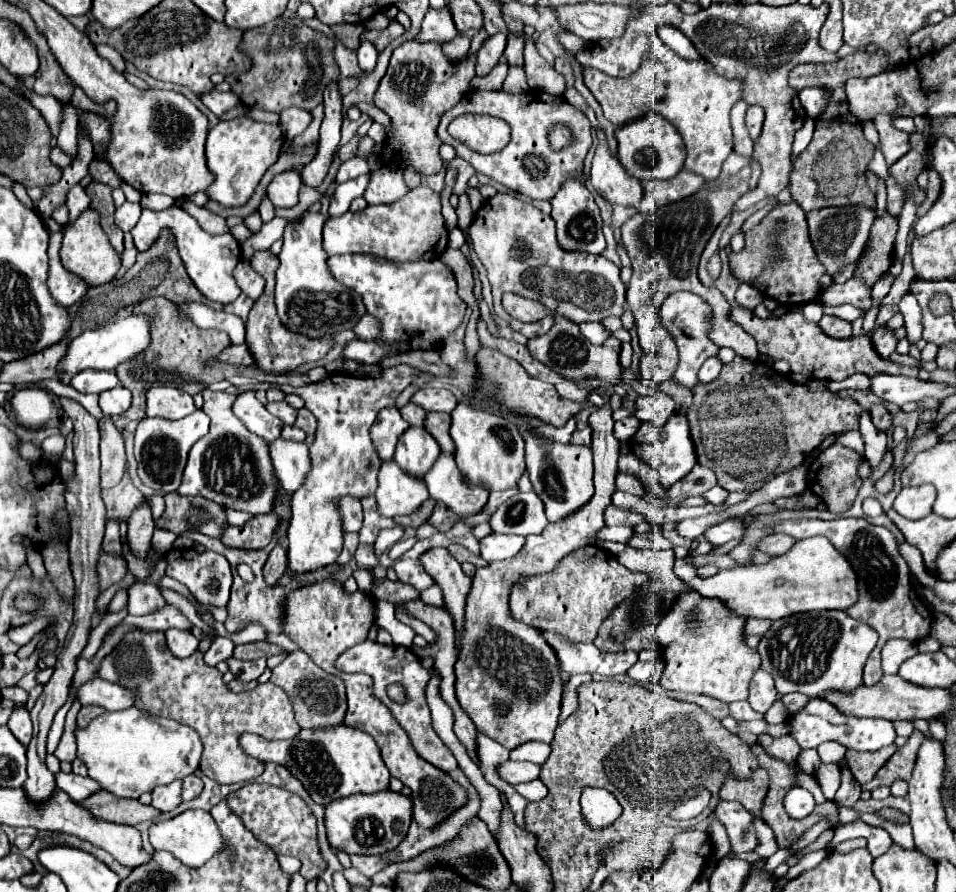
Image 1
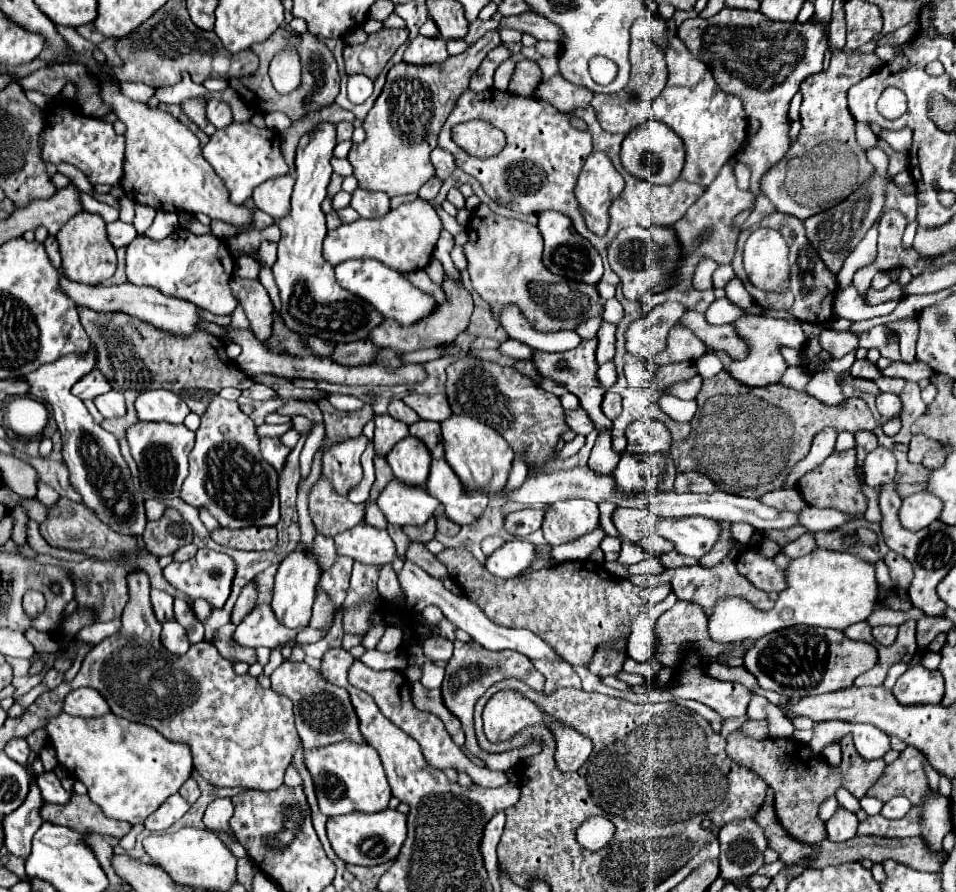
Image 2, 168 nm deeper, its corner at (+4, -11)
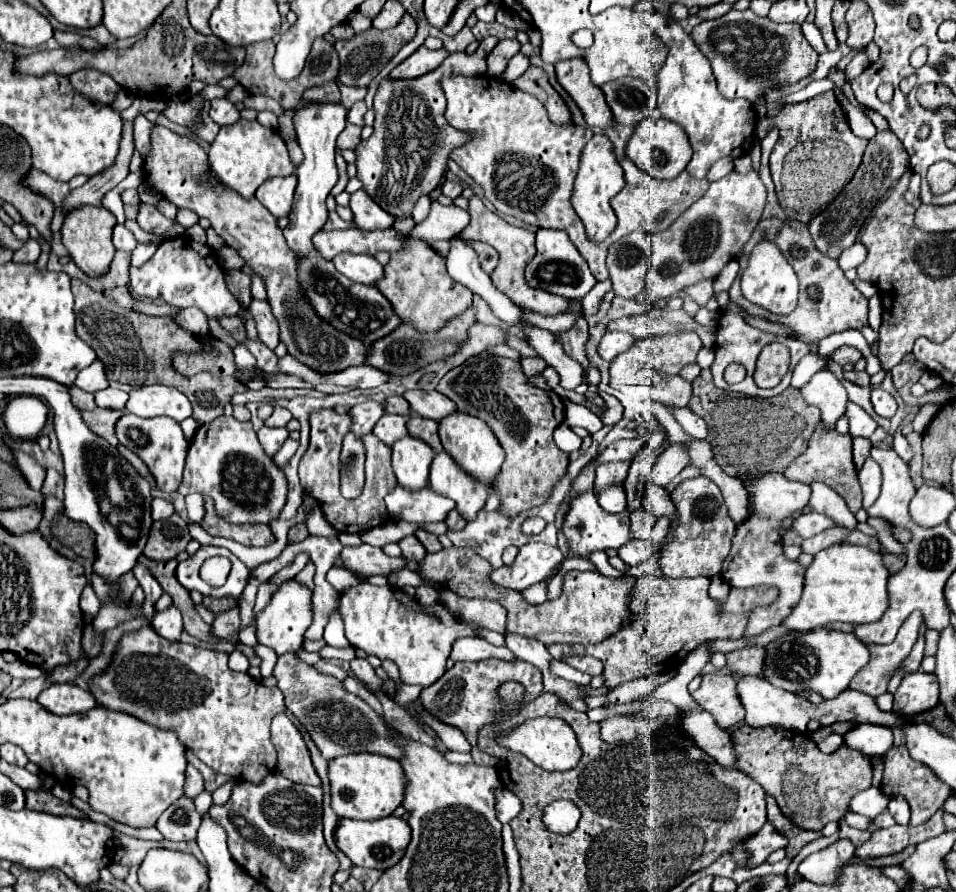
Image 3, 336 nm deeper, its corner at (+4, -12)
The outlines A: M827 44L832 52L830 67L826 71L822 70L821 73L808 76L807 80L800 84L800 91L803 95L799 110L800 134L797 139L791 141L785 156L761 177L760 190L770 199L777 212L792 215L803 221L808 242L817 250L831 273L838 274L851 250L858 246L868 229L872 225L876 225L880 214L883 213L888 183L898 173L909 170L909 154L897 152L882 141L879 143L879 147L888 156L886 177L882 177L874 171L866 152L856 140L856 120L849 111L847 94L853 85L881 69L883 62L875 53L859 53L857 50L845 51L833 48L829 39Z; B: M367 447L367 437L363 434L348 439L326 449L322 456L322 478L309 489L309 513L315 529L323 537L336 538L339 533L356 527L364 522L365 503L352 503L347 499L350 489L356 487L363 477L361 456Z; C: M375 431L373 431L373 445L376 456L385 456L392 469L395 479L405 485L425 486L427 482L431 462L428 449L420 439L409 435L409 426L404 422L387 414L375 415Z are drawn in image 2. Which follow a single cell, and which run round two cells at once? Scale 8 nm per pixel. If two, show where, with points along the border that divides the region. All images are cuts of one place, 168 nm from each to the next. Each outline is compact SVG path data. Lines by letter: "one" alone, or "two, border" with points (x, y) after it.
A: two, border (874, 171), (842, 200), (812, 216), (808, 216), (803, 222)
B: two, border (322, 478), (325, 477), (339, 494), (346, 496)
C: two, border (408, 433), (396, 444), (384, 455)

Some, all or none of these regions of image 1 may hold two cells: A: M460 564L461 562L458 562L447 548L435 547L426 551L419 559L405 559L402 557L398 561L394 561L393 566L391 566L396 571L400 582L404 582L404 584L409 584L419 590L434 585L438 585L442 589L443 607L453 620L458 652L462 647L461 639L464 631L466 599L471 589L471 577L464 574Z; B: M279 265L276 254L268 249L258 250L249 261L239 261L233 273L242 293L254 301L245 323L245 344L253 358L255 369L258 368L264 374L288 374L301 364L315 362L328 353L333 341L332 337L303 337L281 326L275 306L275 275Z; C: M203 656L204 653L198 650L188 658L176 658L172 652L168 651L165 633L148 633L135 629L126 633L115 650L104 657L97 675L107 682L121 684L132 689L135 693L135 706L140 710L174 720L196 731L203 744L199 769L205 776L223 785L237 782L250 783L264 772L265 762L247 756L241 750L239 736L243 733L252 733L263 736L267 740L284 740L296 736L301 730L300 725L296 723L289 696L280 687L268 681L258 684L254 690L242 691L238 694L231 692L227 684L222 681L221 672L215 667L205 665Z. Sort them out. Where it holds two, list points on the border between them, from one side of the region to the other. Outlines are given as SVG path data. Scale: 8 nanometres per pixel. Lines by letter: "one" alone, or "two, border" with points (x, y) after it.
A: two, border (419, 558), (425, 571), (435, 584)
B: two, border (249, 260), (251, 267), (264, 281), (262, 292), (255, 301)
C: one

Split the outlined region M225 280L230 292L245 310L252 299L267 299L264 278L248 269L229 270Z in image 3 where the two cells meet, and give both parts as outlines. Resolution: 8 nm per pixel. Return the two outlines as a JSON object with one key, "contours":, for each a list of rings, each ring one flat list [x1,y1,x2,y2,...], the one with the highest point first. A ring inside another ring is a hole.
{"contours":[[[229,270,225,274,225,280,232,295,240,302,241,307,246,310,253,299,251,295,251,278,249,270]],[[249,270,251,278,251,295,253,299,267,299,267,291,265,290,264,278,260,274]]]}

